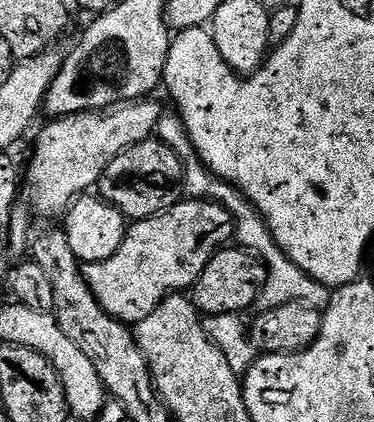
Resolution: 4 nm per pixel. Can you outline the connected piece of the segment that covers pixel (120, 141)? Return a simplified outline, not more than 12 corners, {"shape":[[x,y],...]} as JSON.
{"shape":[[152,97],[49,120],[29,202],[60,219],[111,160],[156,135]]}

